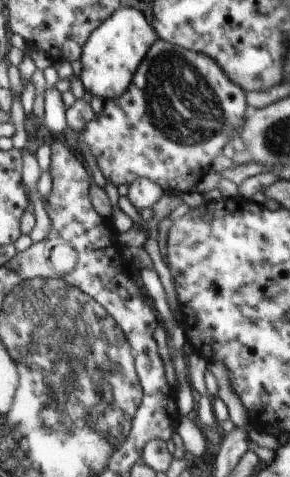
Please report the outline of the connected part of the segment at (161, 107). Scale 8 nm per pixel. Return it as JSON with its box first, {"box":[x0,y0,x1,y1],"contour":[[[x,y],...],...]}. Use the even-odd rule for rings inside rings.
{"box":[63,39,247,195],"contour":[[[157,39],[154,44],[152,44],[150,50],[148,50],[147,56],[142,60],[140,67],[136,70],[132,83],[126,90],[126,93],[121,98],[104,102],[102,114],[96,114],[95,119],[91,120],[83,131],[76,132],[68,128],[63,134],[63,140],[70,148],[76,151],[80,157],[80,149],[77,147],[78,144],[80,144],[80,142],[87,144],[92,154],[96,157],[96,160],[98,160],[102,174],[117,187],[120,186],[120,184],[132,184],[136,179],[149,178],[158,186],[162,187],[164,193],[182,195],[185,192],[191,192],[200,182],[200,179],[203,178],[207,170],[211,168],[212,160],[222,153],[224,145],[230,138],[235,138],[235,143],[238,143],[240,140],[241,130],[246,120],[244,116],[247,106],[246,98],[245,91],[236,84],[233,84],[210,56],[196,53],[195,51],[187,50],[186,48],[181,48],[177,45],[169,44],[164,40]]]}

